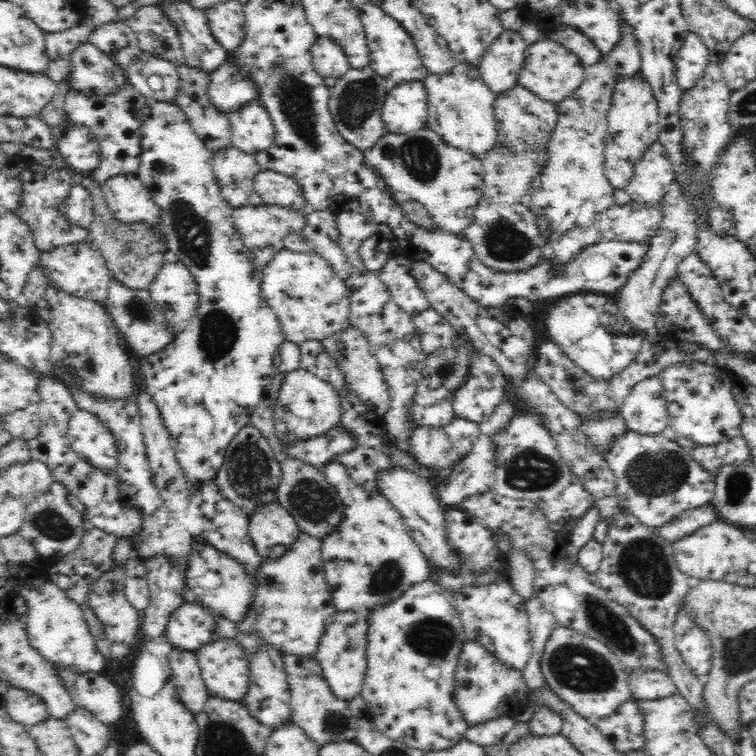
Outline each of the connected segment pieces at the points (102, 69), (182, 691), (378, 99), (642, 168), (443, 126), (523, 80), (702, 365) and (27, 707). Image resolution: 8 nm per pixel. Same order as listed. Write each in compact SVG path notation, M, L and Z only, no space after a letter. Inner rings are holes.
M92 43L83 44L72 55L70 86L82 94L112 94L116 88L126 84L126 71L122 70L114 61Z
M173 648L168 656L174 684L178 688L178 696L192 715L196 716L204 710L206 701L212 696L200 676L200 666L192 652Z
M370 66L363 69L351 68L340 77L336 86L330 89L329 108L330 113L334 114L336 129L344 140L365 152L388 133L381 112L385 96L391 88L391 82L376 74Z
M656 142L646 150L634 168L629 186L625 189L627 199L638 203L660 201L668 187L676 182L670 160L662 144Z
M458 62L452 71L426 75L423 80L429 102L427 127L446 143L472 155L483 157L497 145L496 97L481 77L479 66Z
M550 38L527 45L526 60L518 74L517 84L550 103L568 98L584 80L584 64L560 43Z
M694 360L688 364L670 364L662 368L657 376L663 386L670 417L667 433L681 439L690 439L698 445L723 443L741 434L744 418L733 396L733 372L721 369L716 363Z
M12 688L8 694L6 702L7 713L20 724L38 724L48 720L46 705L40 697L32 691L18 690Z

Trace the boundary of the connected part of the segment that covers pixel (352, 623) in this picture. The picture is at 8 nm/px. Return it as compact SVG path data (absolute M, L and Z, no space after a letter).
M338 612L338 616L334 616L327 626L318 650L313 655L320 662L326 682L339 699L349 701L361 694L367 668L367 633L367 618L358 618L356 612Z

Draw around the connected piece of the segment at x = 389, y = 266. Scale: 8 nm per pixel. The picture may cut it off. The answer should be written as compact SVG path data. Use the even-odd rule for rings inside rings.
M394 256L379 272L392 300L398 302L402 306L401 309L410 316L416 316L431 308L424 291L412 276L411 268L414 261L406 256Z

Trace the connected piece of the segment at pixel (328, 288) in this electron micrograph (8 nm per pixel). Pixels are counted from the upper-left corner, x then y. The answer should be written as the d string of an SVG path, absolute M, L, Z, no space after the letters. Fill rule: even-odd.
M283 249L263 267L261 293L276 313L287 340L299 345L305 340L324 340L351 326L351 300L344 280L317 253L304 254Z

